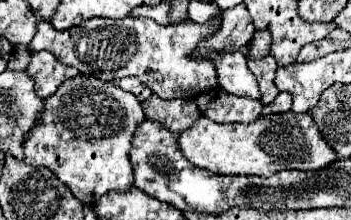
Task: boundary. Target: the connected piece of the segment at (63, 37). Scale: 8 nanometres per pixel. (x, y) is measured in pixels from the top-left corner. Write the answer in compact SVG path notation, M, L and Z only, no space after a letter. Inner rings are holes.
M217 16L217 22L213 26L209 24L195 24L195 22L181 22L181 24L169 24L169 26L161 26L151 18L123 18L123 20L109 20L109 18L91 18L89 22L83 22L81 26L73 26L69 30L57 30L53 28L51 22L41 20L37 24L37 34L29 44L29 50L37 52L37 50L49 50L57 56L57 60L61 64L73 66L77 68L81 74L93 74L101 80L115 80L115 78L125 78L125 76L135 76L139 78L147 88L153 90L153 94L157 94L163 100L171 100L171 98L195 98L207 90L211 90L213 86L217 86L217 74L215 74L215 66L211 64L211 60L199 60L193 58L193 50L197 46L197 42L205 36L205 34L213 34L221 24L221 18Z

